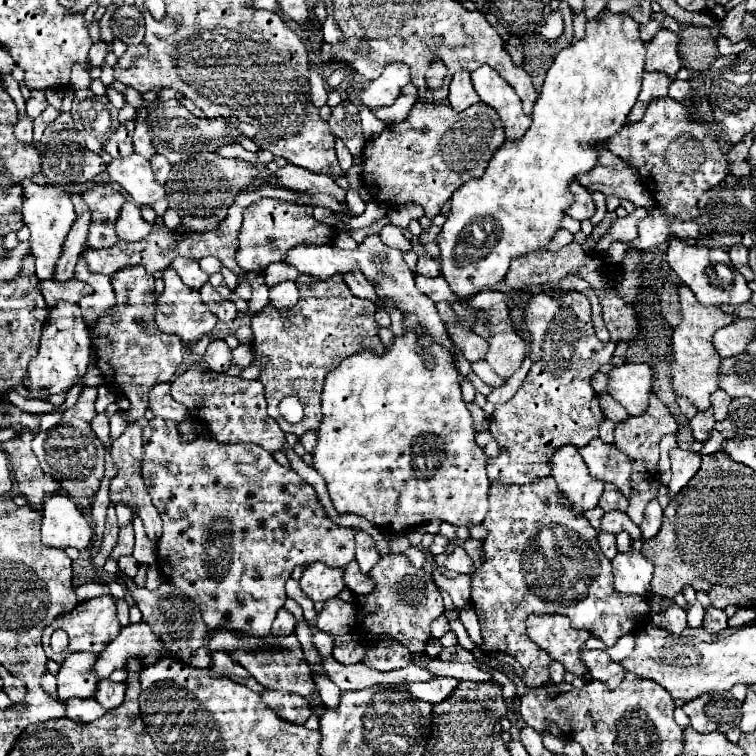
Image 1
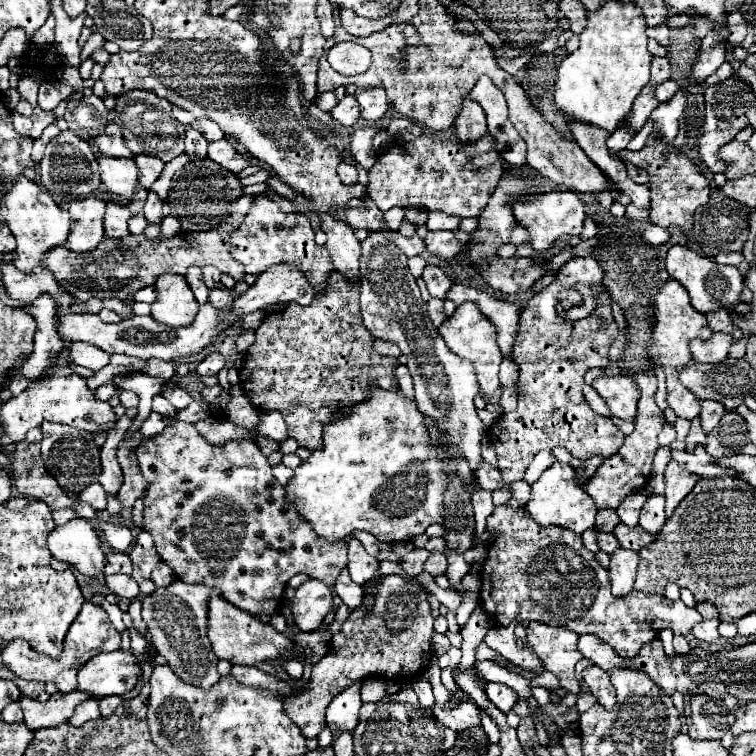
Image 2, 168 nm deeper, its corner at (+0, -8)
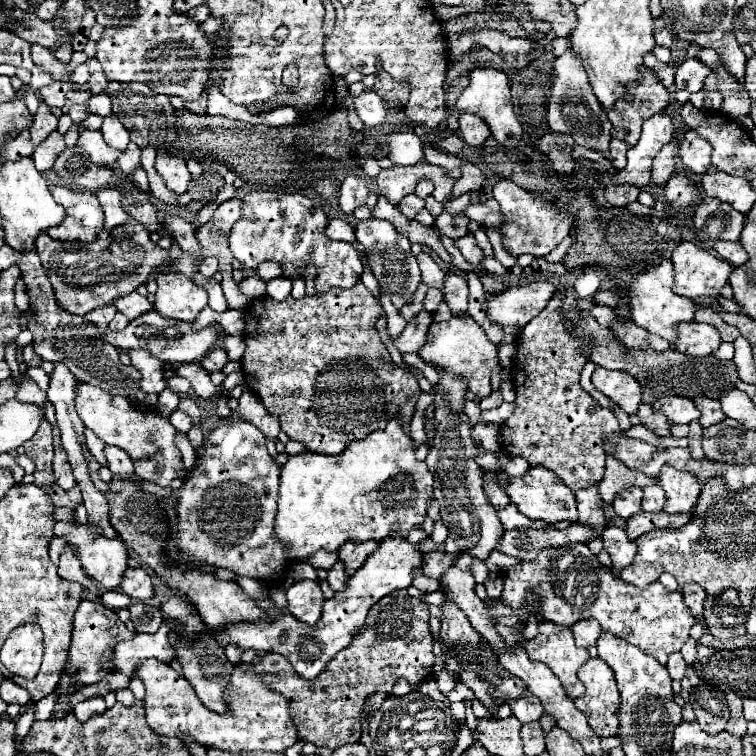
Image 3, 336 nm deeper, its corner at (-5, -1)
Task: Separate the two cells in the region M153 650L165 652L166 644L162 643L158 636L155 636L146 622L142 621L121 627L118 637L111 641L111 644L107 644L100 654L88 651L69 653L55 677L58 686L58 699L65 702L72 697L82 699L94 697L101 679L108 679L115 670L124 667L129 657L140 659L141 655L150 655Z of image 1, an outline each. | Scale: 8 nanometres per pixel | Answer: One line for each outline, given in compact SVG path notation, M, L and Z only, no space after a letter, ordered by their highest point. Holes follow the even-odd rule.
M146 622L121 627L118 637L100 653L95 674L100 679L108 679L115 670L127 664L129 657L140 659L141 655L150 655L153 650L165 652L166 644L155 636Z
M80 651L69 653L56 675L58 699L65 702L72 697L92 698L101 682L95 674L99 653Z

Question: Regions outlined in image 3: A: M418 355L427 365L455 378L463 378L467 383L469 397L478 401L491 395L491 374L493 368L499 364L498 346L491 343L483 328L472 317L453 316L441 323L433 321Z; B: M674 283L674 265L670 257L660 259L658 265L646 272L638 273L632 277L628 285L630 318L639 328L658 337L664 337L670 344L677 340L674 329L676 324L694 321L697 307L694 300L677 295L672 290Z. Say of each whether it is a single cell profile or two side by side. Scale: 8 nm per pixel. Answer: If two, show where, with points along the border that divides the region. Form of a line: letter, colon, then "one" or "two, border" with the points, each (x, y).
A: one
B: one

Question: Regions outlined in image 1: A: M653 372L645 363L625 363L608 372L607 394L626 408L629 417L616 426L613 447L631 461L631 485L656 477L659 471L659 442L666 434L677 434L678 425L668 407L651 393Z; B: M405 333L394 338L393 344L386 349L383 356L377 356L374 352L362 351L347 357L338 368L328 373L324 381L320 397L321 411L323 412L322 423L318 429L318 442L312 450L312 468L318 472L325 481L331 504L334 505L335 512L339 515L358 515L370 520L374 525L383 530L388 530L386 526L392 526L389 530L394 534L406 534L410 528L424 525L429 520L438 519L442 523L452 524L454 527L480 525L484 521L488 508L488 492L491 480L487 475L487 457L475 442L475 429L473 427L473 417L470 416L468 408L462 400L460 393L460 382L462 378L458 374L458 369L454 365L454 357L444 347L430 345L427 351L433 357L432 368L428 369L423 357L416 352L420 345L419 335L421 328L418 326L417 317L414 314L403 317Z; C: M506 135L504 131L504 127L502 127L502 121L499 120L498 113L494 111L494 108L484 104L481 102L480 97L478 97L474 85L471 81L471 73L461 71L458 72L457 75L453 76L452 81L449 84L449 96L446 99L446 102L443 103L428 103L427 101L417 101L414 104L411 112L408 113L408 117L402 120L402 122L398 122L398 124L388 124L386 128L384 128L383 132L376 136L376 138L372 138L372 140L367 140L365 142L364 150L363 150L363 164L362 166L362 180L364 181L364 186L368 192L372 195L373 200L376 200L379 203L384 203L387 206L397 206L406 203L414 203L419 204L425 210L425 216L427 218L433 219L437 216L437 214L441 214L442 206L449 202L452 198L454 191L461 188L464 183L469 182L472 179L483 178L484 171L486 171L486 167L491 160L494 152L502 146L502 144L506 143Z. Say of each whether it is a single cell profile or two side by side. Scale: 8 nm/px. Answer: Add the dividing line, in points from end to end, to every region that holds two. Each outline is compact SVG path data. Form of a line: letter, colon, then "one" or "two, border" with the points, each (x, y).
A: two, border (650, 392), (645, 410), (638, 415), (629, 416)
B: one
C: two, border (480, 101), (473, 103), (462, 111), (456, 111), (445, 102)

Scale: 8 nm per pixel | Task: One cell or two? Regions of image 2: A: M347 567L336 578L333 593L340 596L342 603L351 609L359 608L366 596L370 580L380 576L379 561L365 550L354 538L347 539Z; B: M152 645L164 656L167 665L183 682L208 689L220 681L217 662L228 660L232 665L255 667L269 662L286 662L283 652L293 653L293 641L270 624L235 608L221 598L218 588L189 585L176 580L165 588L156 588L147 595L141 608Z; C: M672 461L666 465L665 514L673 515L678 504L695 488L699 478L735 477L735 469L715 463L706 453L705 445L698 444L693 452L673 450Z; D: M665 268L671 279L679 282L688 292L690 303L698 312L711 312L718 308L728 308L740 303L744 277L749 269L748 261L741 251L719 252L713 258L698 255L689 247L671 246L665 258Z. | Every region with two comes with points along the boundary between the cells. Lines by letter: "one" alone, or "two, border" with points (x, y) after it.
A: two, border (347, 566), (350, 577), (365, 588)
B: two, border (220, 595), (213, 595), (207, 602), (206, 620), (206, 634), (218, 659)
C: two, border (672, 459), (684, 469), (699, 477)
D: two, border (712, 258), (718, 263), (733, 265), (743, 277)

